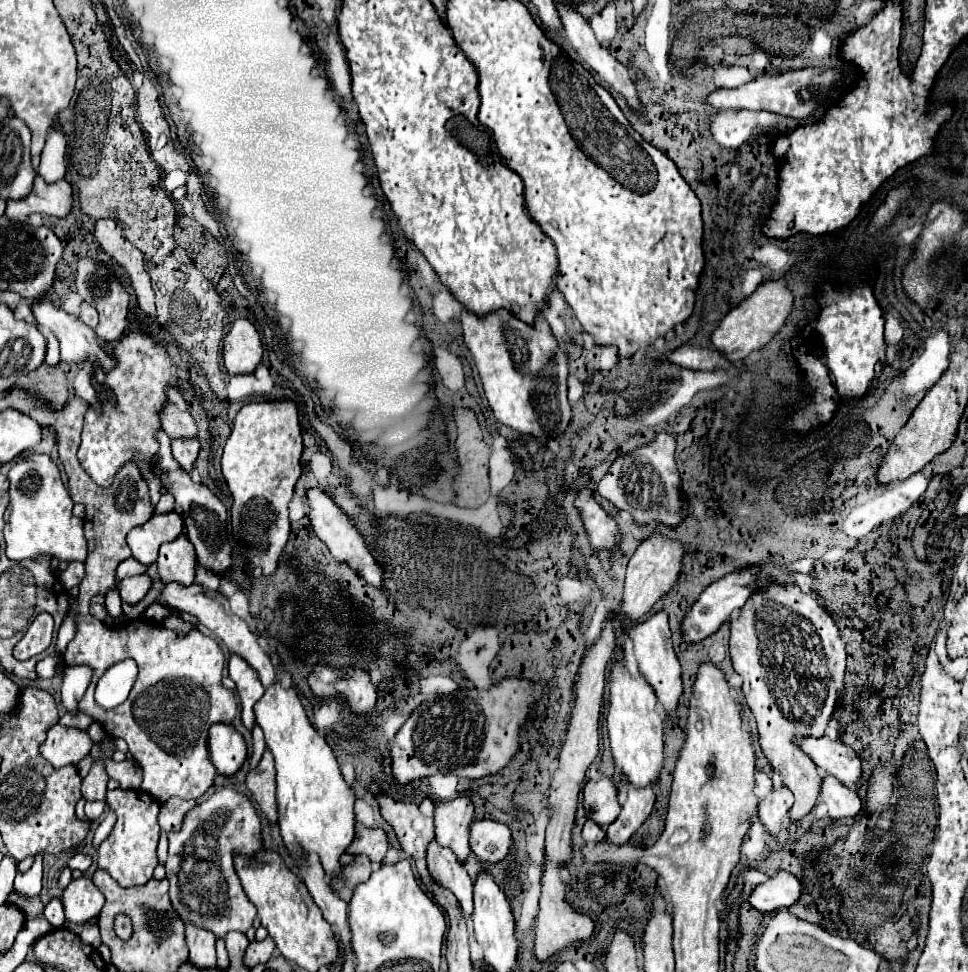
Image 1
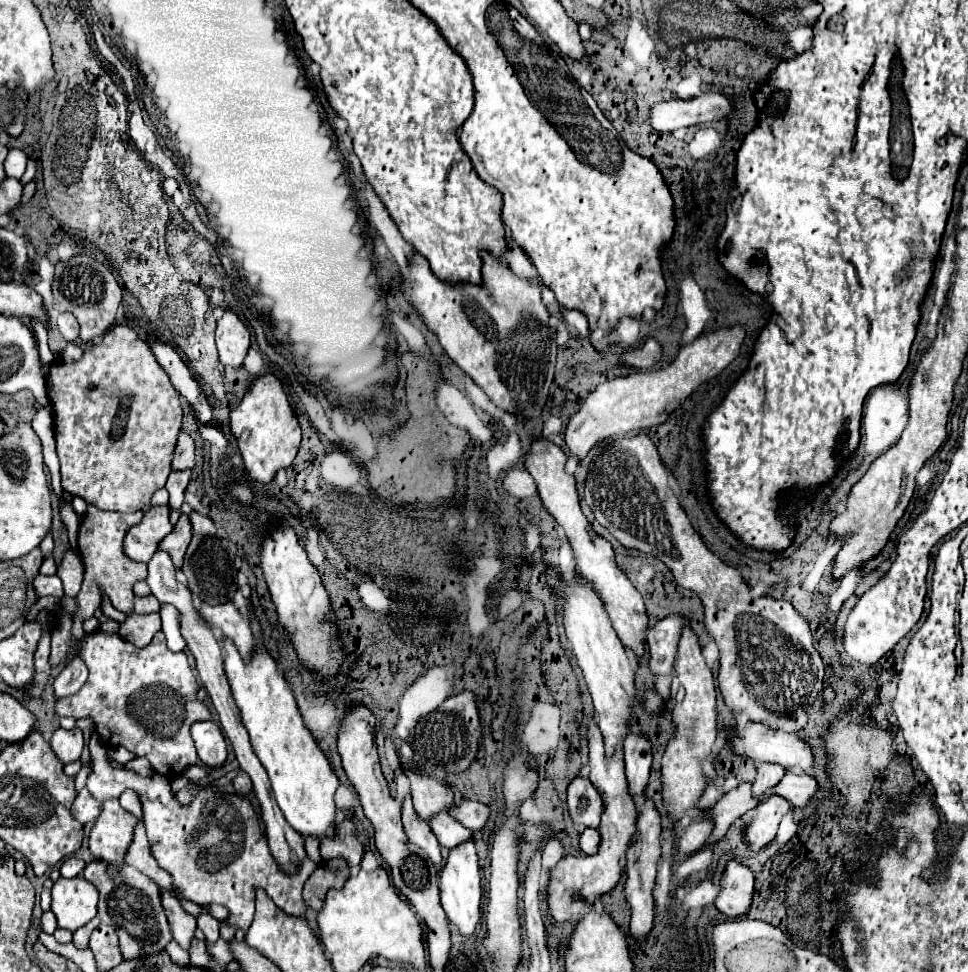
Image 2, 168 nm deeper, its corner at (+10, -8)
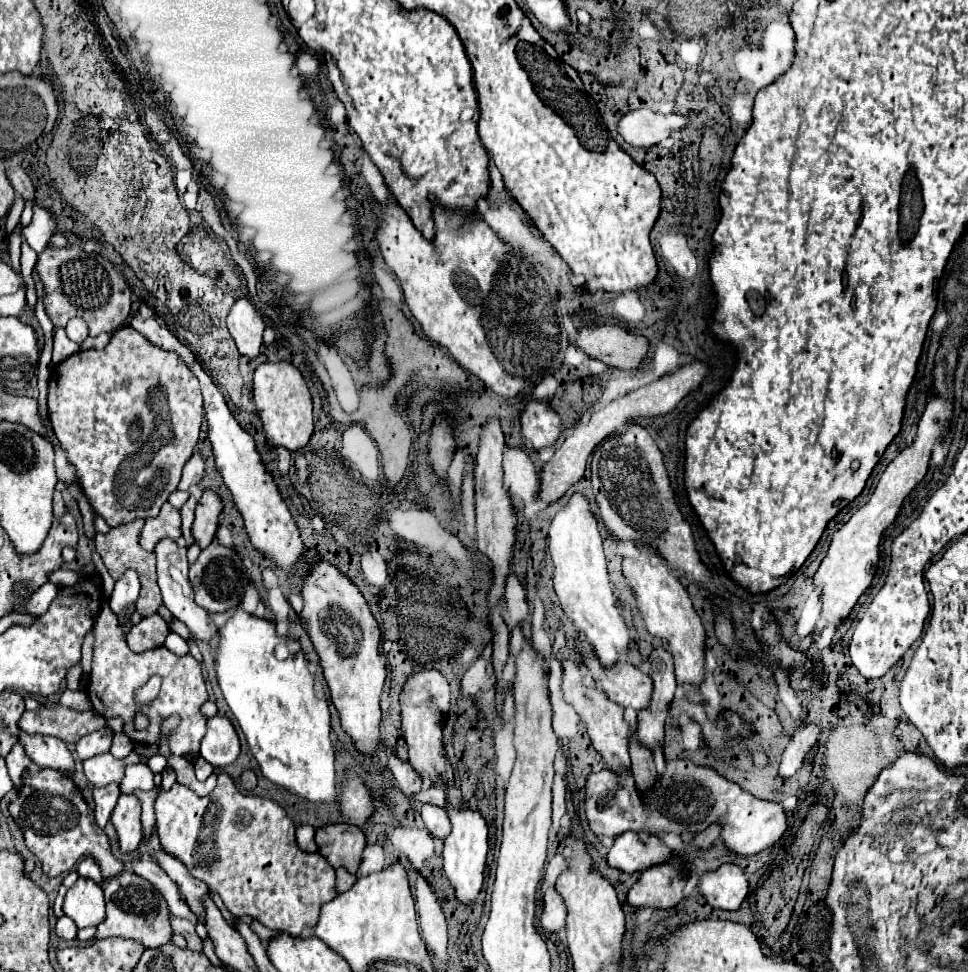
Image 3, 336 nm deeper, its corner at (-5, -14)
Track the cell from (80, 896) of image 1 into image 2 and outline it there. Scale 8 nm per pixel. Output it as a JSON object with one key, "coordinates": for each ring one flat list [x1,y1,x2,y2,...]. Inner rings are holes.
{"coordinates":[[81,875,73,879,59,877,53,885,51,911,59,927,75,931,89,923,97,913,97,889]]}

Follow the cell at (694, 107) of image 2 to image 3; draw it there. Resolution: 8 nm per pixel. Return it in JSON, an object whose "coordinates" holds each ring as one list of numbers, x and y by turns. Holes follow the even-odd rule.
{"coordinates":[[636,109,628,111,622,121,618,123,618,131,622,133,624,141,634,147,652,147,672,133,682,131,690,123,688,115,662,115,650,109]]}

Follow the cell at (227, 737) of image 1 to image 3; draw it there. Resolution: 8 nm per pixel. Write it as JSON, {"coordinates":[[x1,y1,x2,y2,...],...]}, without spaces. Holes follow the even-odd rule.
{"coordinates":[[214,715,208,719,208,729,202,739,200,757,204,757,212,767,226,767,234,763,240,755,240,741,234,725,224,715]]}

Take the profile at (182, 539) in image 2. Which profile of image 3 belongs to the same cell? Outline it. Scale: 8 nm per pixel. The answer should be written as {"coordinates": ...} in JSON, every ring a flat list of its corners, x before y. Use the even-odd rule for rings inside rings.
{"coordinates":[[204,491,202,499,196,505,196,519,192,525,192,537,196,545,208,547,216,535,218,527,218,515,222,511,222,501,216,493]]}

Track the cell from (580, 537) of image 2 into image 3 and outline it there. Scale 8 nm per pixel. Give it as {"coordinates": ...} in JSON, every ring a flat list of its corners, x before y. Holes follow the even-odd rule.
{"coordinates":[[530,401,522,413,522,435,534,451,554,449,562,437,562,421,558,413,540,401]]}

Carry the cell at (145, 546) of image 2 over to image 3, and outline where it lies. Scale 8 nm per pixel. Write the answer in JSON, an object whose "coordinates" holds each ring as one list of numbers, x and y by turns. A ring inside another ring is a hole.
{"coordinates":[[164,503,158,517,146,519,146,525,140,533,140,547,144,547,144,551,154,551,160,539,178,541,180,535,180,513,170,503]]}

